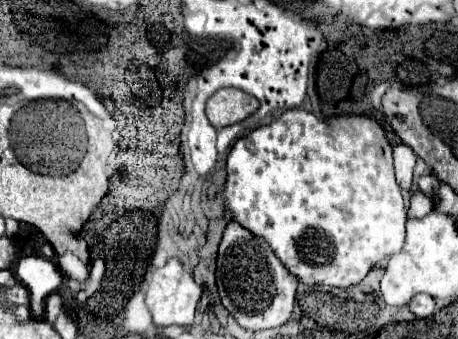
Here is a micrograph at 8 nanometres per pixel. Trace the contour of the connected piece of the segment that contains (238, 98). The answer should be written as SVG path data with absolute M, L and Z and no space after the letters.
M228 87L228 89L216 91L208 99L206 117L216 129L222 129L222 127L228 127L228 125L244 121L258 107L260 107L258 99L254 99L252 95L248 95L248 93L240 91L240 89Z

